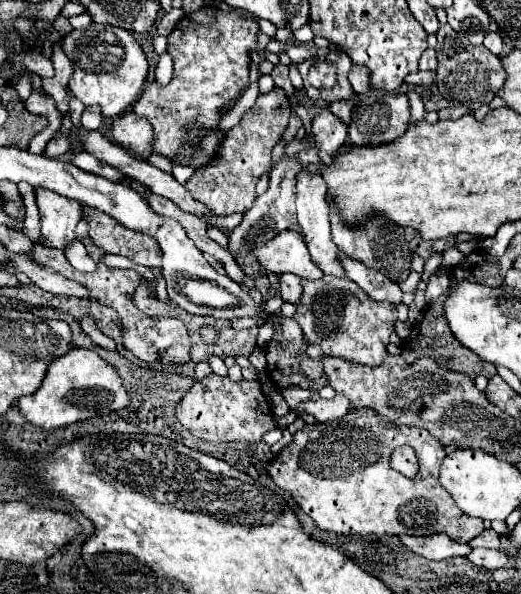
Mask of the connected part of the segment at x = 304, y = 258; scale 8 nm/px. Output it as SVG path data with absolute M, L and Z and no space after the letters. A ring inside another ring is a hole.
M282 231L270 243L254 249L262 267L272 273L294 273L302 279L320 279L322 271L312 263L308 247L298 231Z

